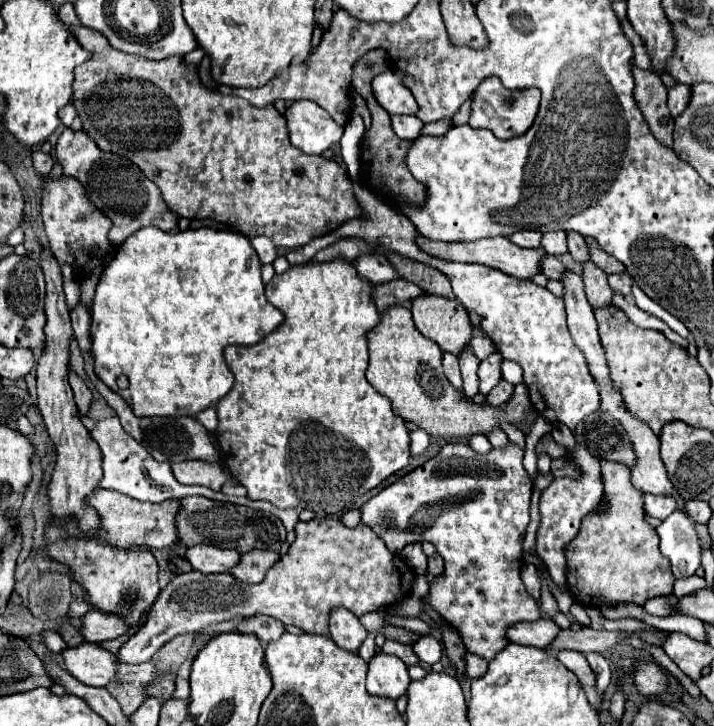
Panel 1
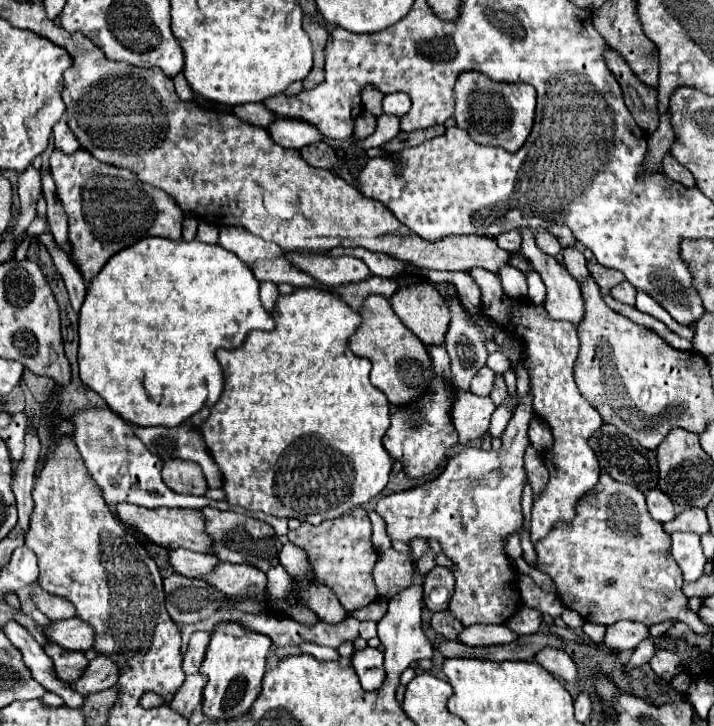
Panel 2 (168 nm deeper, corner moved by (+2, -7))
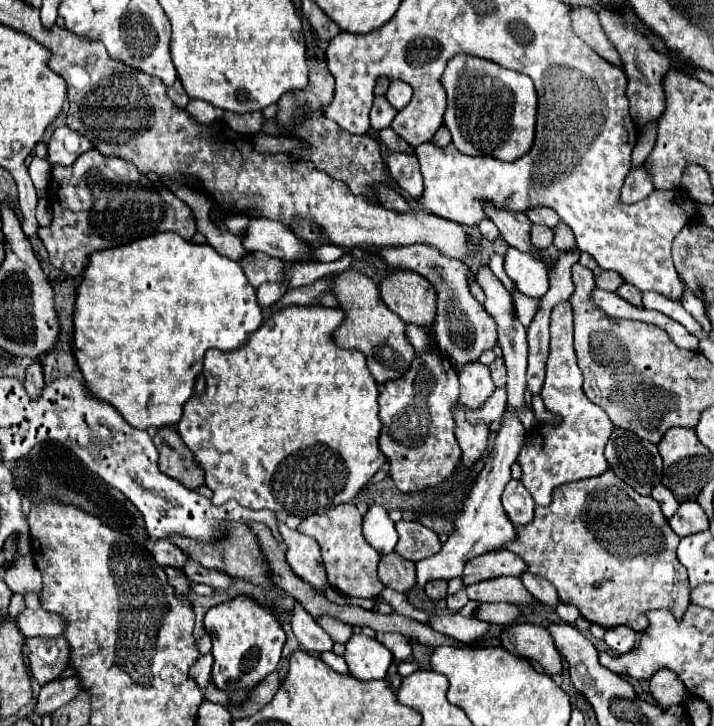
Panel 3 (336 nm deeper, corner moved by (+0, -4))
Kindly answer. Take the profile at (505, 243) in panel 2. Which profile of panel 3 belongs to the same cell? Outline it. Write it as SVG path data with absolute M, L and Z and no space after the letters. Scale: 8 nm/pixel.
M485 219L485 221L479 223L479 231L481 231L481 237L485 237L485 239L489 239L489 241L495 241L495 239L501 237L497 225L491 225L489 219Z

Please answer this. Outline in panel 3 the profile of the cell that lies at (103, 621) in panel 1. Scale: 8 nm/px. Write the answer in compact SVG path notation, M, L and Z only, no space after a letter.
M25 609L17 619L17 627L25 637L61 637L63 635L63 617L45 609Z

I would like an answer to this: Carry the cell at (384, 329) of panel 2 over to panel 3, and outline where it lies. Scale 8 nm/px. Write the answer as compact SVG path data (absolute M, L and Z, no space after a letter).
M343 271L333 283L333 291L339 297L339 305L345 311L345 321L333 333L333 339L343 349L357 349L367 357L367 367L379 385L395 381L411 369L415 359L415 349L405 335L405 323L387 309L379 297L379 287L363 273Z

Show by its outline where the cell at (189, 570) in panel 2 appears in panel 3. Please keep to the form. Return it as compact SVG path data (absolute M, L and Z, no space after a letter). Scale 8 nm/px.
M149 539L147 543L147 549L151 551L153 559L163 565L163 567L175 567L175 569L181 569L189 559L187 559L187 553L183 553L177 545L173 545L171 541L167 539Z

